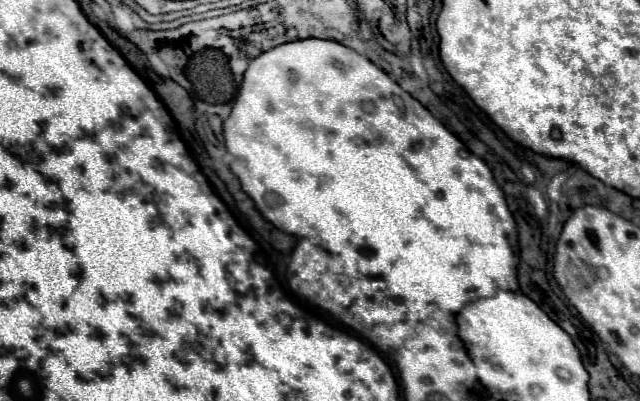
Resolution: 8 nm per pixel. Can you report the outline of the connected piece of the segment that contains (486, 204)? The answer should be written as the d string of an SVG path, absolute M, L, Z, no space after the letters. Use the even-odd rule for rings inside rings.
M295 40L281 46L275 46L261 56L253 58L235 100L235 106L229 118L223 122L225 130L225 146L233 154L235 162L231 162L233 174L239 178L241 188L253 198L255 206L261 214L279 230L293 234L297 238L309 238L309 230L315 234L315 240L335 258L341 258L345 264L367 262L367 274L375 278L383 278L385 282L403 284L403 286L421 286L433 300L433 304L441 310L457 314L465 304L471 304L485 296L495 296L497 290L519 290L517 284L517 262L519 262L519 244L517 244L517 228L515 220L507 208L505 196L497 186L489 166L477 158L473 152L465 148L465 144L453 136L427 108L423 108L415 98L411 98L405 90L397 86L383 70L379 70L365 56L355 50L331 42L331 40ZM335 214L345 214L343 220L335 218Z

